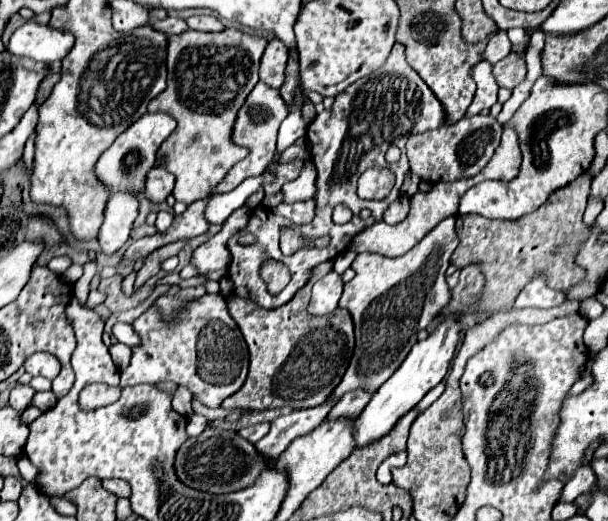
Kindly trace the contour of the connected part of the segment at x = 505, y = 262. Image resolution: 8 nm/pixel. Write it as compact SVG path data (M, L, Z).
M585 171L569 185L553 191L547 203L537 211L519 219L487 219L477 213L457 215L455 231L459 247L455 249L451 263L457 269L463 269L465 265L479 265L485 275L483 299L477 303L477 325L499 311L513 309L519 291L539 275L545 275L551 289L561 291L567 291L585 279L587 271L575 263L575 257L583 241L589 237L589 229L581 221L587 207L589 187L591 175Z

